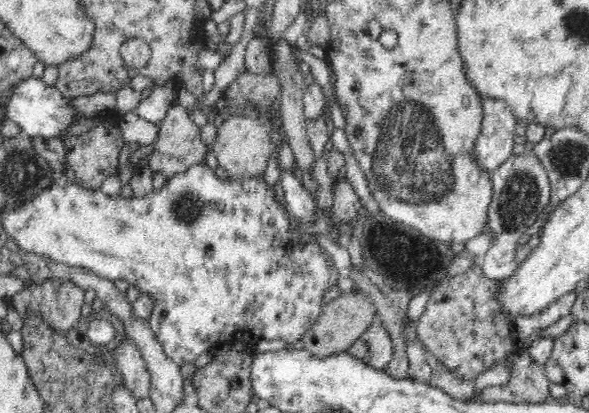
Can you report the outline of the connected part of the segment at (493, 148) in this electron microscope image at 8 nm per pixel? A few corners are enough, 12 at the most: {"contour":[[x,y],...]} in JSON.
{"contour":[[482,98],[473,159],[489,174],[512,154],[517,118]]}

